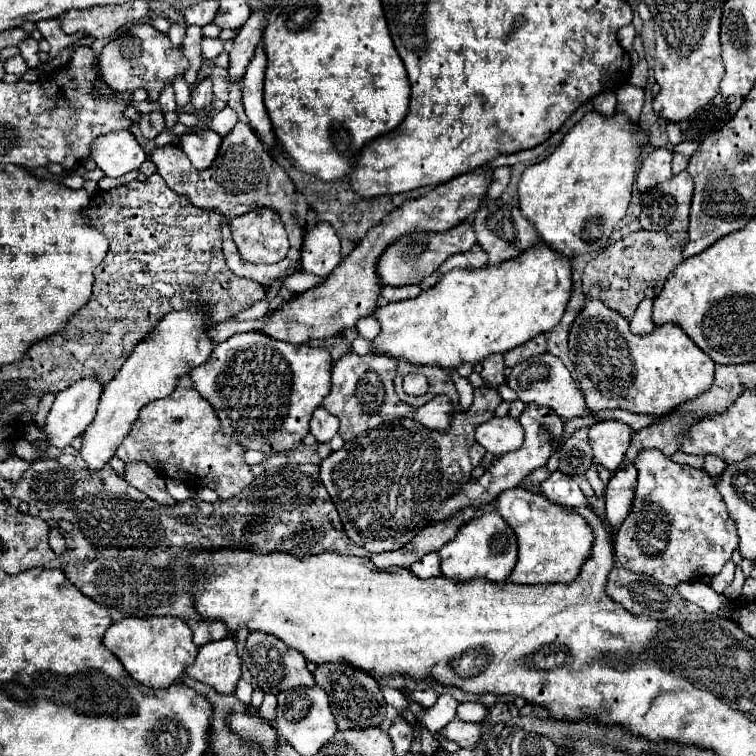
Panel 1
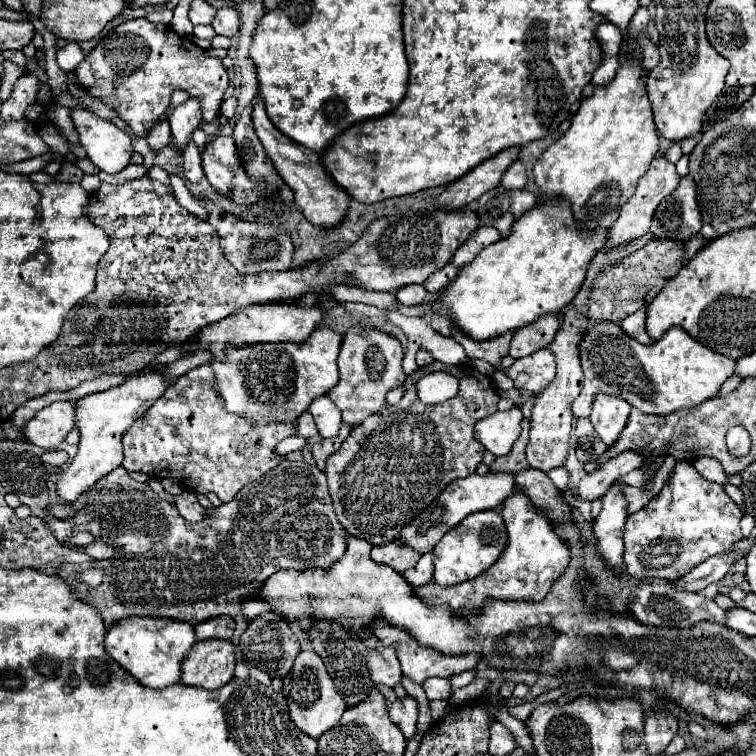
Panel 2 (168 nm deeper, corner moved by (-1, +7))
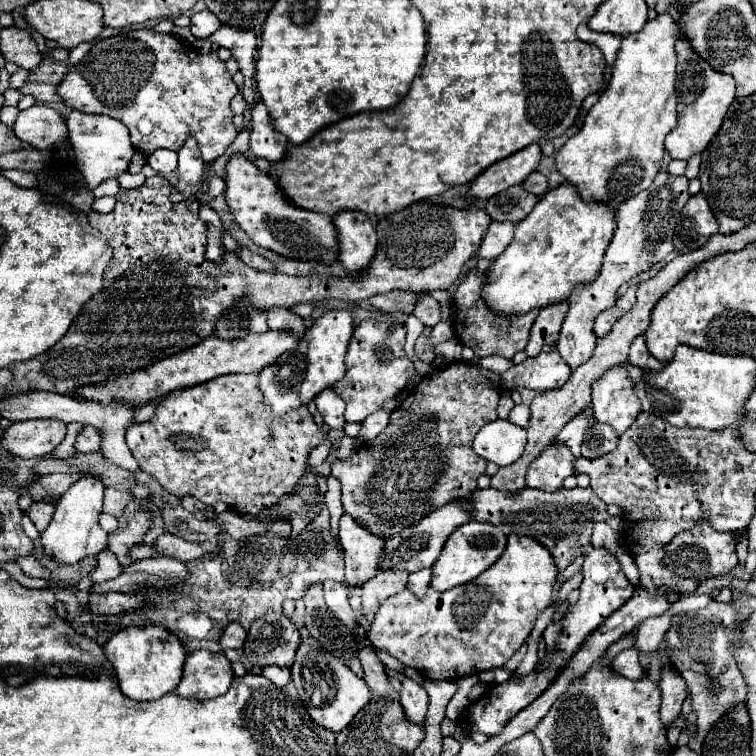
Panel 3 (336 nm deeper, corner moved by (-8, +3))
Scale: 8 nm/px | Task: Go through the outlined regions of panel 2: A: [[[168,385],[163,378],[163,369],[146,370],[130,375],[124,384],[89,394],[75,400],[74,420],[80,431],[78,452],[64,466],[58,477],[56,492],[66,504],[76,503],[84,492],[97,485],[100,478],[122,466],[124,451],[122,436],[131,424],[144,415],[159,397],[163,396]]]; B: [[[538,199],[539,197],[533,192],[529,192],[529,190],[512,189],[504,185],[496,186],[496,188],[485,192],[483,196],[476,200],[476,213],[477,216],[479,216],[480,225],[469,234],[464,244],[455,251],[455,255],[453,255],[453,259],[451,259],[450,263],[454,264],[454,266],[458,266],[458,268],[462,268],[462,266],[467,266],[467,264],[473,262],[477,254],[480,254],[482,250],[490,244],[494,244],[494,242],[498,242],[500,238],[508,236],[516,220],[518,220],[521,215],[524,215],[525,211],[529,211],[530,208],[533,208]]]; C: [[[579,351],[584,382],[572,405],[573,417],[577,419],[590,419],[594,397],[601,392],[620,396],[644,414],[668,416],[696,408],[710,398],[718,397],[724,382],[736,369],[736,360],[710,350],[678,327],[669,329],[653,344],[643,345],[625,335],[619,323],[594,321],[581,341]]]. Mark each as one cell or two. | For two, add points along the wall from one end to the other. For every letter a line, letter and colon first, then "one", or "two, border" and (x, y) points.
A: one
B: two, border (480, 225), (491, 225), (501, 237)
C: one

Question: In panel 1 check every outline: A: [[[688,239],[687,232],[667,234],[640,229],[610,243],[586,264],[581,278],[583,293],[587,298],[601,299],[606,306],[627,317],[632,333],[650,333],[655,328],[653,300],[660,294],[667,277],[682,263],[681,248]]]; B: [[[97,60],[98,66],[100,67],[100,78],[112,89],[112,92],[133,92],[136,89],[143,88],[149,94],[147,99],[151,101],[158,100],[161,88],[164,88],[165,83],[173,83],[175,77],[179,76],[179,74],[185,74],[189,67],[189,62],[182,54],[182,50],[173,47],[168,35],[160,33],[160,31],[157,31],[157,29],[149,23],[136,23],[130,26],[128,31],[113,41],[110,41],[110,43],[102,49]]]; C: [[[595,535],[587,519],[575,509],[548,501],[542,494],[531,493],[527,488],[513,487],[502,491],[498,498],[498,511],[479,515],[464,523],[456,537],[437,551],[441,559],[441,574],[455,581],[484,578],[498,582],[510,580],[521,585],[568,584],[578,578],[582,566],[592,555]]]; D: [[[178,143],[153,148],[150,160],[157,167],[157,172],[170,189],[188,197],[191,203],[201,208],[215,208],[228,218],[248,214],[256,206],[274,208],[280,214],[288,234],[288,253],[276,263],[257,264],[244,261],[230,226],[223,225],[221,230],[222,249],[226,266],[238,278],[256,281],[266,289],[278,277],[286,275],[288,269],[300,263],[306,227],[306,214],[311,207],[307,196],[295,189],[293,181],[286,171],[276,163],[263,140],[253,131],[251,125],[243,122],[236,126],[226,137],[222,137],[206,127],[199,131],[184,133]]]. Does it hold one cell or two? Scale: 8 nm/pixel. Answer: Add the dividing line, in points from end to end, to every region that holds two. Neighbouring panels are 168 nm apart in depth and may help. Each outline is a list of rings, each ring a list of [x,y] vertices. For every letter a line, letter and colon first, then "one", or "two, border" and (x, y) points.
A: two, border (652, 300), (646, 297), (635, 308), (630, 319)
B: one
C: two, border (499, 511), (499, 514), (514, 532), (517, 540), (517, 559), (509, 574), (509, 579)
D: two, border (223, 137), (212, 161), (202, 169), (194, 167), (188, 161), (178, 142)

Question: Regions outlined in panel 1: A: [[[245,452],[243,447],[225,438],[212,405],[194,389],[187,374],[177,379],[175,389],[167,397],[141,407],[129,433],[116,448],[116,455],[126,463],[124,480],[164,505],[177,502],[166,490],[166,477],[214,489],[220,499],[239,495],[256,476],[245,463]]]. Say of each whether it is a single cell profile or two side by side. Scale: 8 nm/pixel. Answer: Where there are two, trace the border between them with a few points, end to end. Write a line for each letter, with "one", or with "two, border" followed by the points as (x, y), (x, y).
A: two, border (126, 463), (134, 460), (144, 461), (163, 478)

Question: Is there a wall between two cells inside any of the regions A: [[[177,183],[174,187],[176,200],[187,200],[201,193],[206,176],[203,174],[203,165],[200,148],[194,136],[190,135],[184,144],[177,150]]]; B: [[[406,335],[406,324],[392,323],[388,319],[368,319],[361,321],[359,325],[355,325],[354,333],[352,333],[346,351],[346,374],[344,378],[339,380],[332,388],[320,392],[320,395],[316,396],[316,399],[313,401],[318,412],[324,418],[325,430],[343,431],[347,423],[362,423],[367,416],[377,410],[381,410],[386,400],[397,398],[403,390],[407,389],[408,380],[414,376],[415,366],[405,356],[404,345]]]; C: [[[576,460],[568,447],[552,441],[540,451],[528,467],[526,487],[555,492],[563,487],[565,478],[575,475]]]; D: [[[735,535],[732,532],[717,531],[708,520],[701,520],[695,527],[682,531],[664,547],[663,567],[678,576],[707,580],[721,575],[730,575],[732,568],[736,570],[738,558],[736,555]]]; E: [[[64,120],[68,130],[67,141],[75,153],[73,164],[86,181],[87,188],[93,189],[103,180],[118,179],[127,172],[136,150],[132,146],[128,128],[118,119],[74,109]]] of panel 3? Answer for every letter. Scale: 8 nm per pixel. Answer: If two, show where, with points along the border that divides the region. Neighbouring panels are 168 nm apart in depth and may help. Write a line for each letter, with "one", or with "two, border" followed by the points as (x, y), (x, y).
A: one
B: two, border (332, 387), (333, 391), (344, 403), (346, 423)
C: one
D: one
E: one

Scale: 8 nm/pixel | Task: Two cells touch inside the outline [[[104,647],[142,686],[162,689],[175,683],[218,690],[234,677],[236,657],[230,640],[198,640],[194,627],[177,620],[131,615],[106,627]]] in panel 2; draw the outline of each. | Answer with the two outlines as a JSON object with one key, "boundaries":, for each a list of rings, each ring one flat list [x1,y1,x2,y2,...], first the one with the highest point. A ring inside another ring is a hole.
{"boundaries":[[[131,615,106,627,104,647,113,661,121,665,142,686,162,689,180,683,181,664,197,641,194,627,177,620]],[[198,640,183,659,180,683,218,690,234,677,235,658,230,640]]]}

